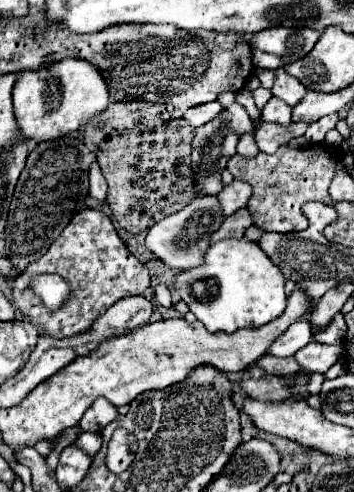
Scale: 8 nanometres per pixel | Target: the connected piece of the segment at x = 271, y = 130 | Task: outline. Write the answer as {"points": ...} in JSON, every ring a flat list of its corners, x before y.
{"points":[[261,122,255,128,255,138,259,144,259,150,265,154,275,154,279,146,283,146,283,138,297,138,303,136,309,124,295,124,291,122,289,126,281,126,281,124,265,124]]}

